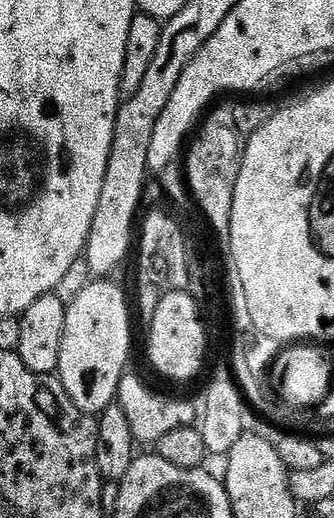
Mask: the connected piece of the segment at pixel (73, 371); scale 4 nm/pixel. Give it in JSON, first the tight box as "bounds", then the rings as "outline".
{"bounds":[57,279,133,415],"outline":[[[93,279],[90,280],[90,282],[90,285],[83,286],[82,289],[74,295],[73,301],[71,297],[71,300],[68,302],[67,323],[63,327],[63,351],[59,351],[59,367],[57,368],[57,373],[61,380],[67,384],[65,393],[70,401],[75,402],[84,413],[100,415],[108,405],[112,405],[117,401],[117,388],[121,385],[121,378],[126,376],[127,369],[125,369],[125,364],[129,361],[129,348],[133,345],[133,325],[129,322],[129,305],[125,302],[125,293],[113,282],[113,279]]]}

